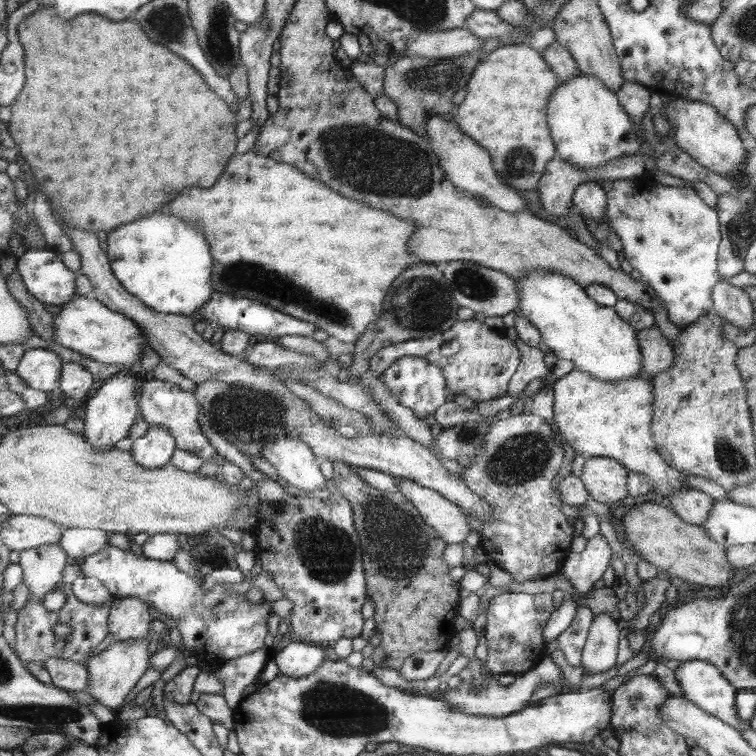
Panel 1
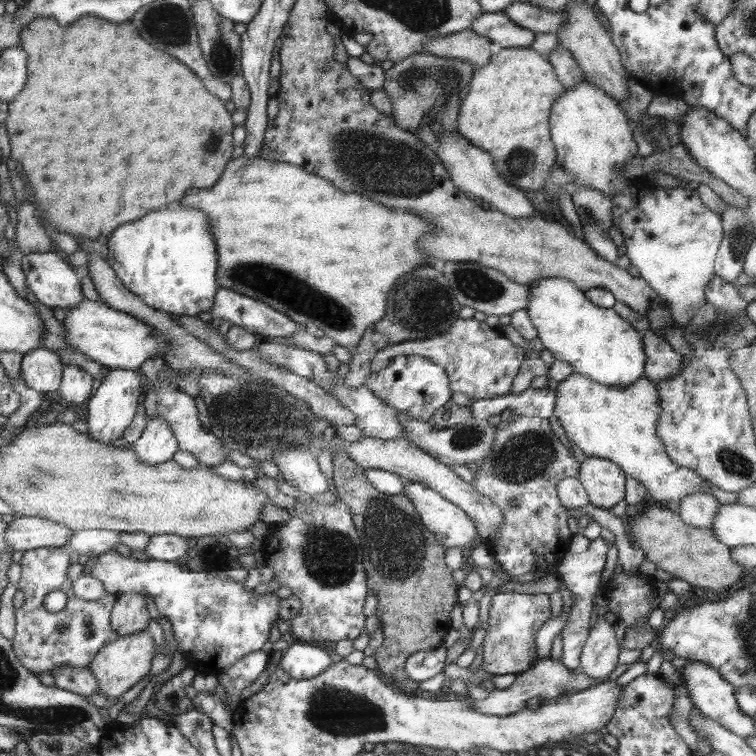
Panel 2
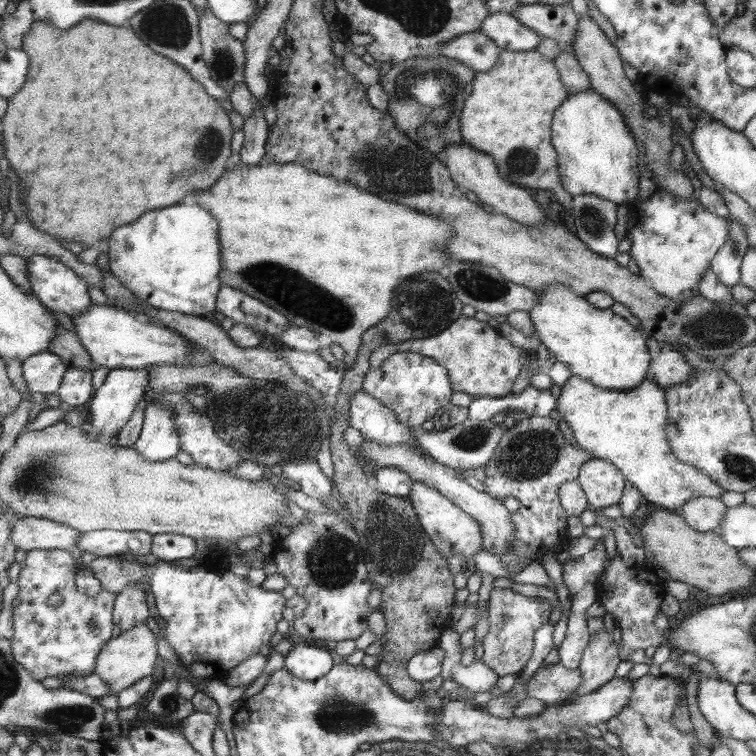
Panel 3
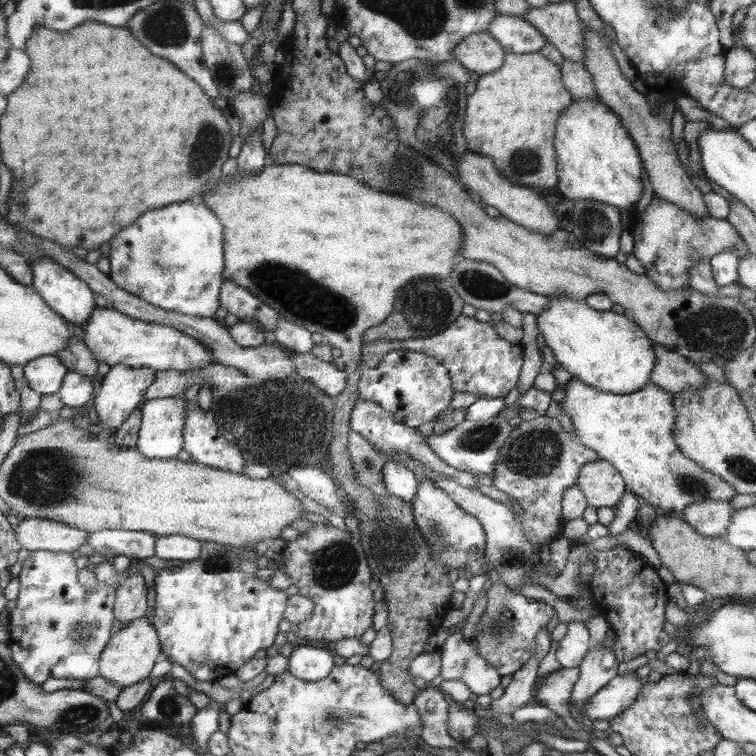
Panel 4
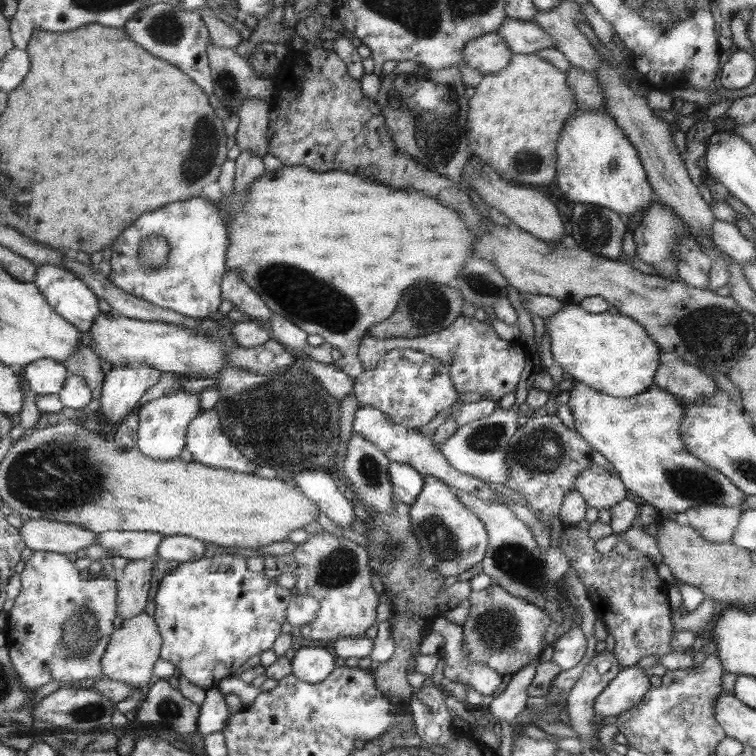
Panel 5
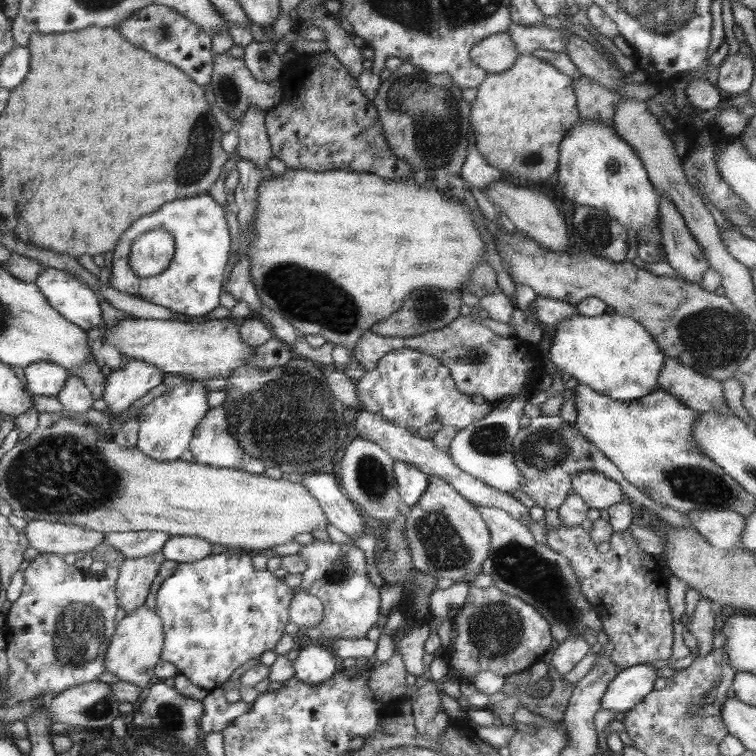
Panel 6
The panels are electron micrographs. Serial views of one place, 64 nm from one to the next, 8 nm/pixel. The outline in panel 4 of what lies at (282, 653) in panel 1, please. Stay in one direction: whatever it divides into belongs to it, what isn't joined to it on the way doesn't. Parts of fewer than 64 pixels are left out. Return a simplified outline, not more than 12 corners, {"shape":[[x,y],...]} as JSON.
{"shape":[[305,644],[292,650],[287,673],[321,681],[334,669],[331,652]]}

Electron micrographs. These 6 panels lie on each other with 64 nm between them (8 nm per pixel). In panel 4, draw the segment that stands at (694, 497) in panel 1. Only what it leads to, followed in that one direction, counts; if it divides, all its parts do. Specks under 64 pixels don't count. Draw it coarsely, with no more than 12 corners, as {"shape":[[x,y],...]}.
{"shape":[[705,499],[682,520],[707,538],[723,537],[734,509]]}

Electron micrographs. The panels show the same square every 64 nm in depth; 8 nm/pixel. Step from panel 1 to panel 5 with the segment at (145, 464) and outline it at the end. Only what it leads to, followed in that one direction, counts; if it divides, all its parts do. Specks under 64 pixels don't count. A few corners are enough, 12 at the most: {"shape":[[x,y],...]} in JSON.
{"shape":[[182,388],[140,406],[135,448],[178,457],[201,411]]}

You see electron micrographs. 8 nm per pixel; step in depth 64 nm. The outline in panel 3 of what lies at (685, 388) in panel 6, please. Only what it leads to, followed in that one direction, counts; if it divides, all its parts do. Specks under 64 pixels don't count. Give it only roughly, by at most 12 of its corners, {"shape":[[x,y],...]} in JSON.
{"shape":[[647,338],[646,380],[663,389],[691,378],[681,353]]}

